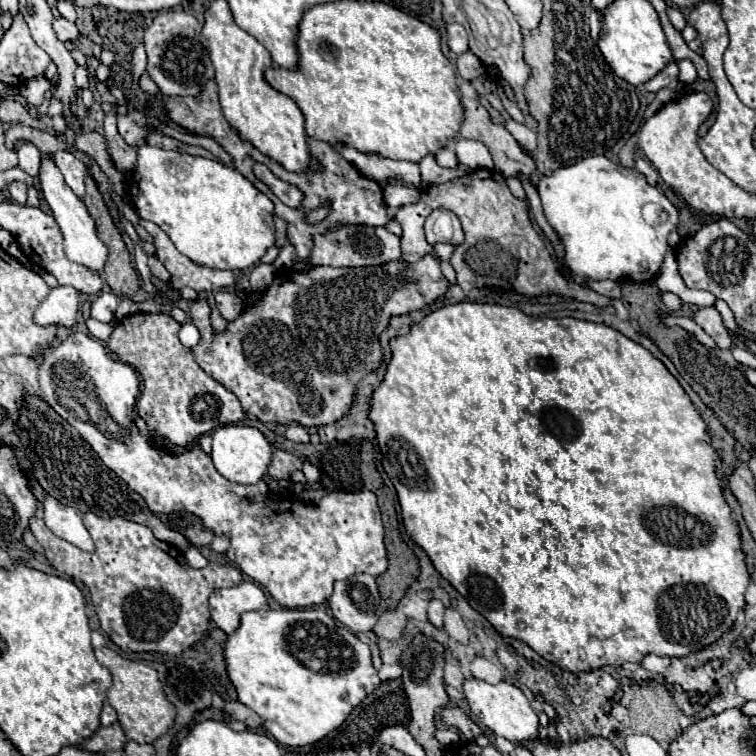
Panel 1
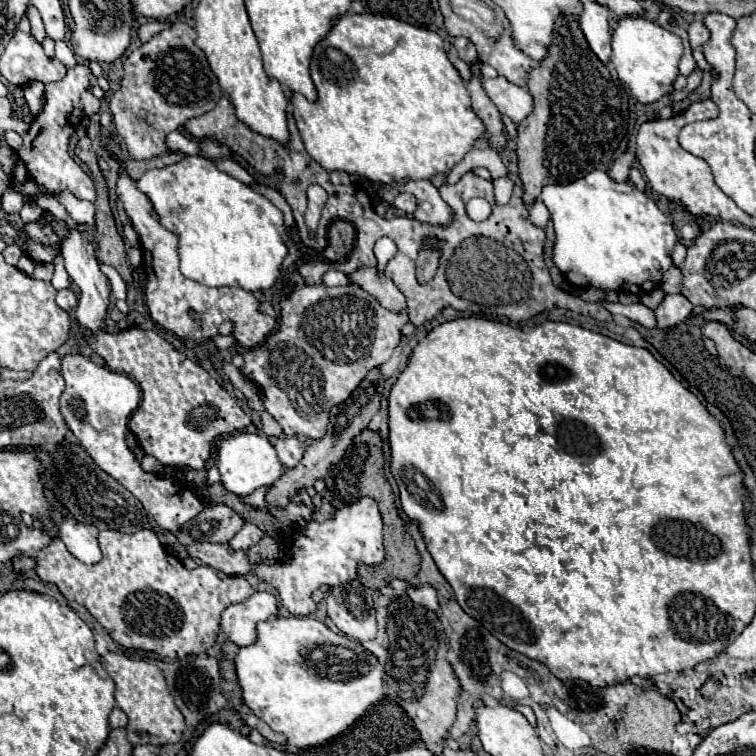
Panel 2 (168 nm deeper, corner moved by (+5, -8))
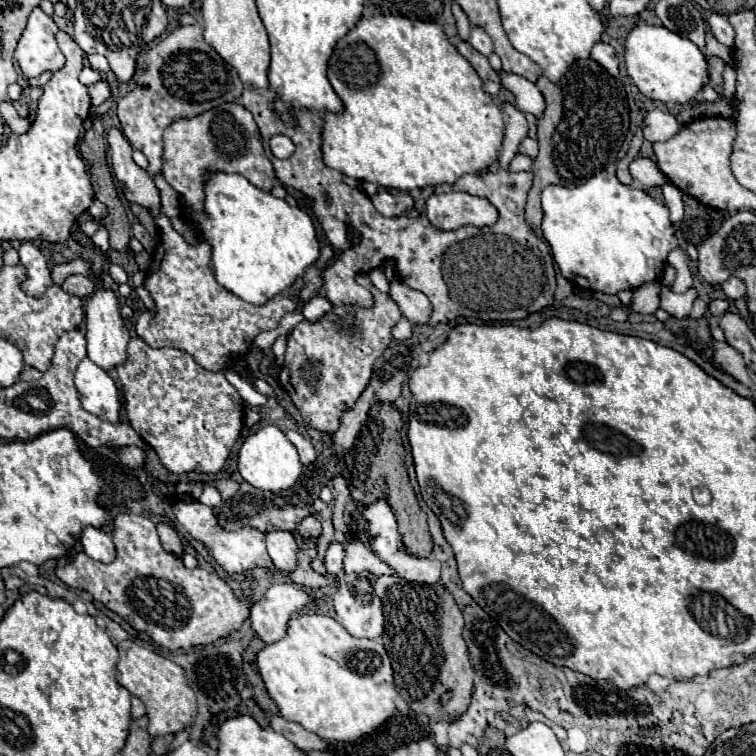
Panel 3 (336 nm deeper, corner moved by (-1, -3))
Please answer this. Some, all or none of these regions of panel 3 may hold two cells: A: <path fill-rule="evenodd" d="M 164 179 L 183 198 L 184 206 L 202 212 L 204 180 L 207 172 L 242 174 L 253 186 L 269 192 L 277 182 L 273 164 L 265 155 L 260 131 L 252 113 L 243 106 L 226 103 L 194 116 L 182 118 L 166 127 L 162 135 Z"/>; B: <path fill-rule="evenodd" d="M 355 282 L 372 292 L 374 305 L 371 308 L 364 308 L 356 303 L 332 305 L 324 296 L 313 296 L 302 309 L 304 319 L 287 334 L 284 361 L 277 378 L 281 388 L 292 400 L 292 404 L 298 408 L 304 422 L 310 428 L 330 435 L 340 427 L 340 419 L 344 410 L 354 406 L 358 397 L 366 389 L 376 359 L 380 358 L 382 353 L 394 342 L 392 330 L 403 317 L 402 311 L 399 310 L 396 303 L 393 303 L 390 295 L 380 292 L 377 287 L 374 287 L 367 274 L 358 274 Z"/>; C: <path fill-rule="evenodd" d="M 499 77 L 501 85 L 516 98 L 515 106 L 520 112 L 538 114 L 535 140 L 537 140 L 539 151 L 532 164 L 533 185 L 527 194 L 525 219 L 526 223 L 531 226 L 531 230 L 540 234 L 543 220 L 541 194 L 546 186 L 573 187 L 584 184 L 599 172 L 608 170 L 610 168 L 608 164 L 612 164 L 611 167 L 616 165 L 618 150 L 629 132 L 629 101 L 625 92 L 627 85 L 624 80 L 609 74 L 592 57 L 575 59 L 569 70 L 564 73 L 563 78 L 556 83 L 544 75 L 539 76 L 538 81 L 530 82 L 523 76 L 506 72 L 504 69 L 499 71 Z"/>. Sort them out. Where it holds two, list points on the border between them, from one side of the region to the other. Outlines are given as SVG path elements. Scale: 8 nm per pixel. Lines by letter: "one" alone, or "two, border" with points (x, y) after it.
A: one
B: two, border (333, 305), (319, 320), (304, 319)
C: two, border (535, 82), (544, 100), (544, 109), (538, 114)

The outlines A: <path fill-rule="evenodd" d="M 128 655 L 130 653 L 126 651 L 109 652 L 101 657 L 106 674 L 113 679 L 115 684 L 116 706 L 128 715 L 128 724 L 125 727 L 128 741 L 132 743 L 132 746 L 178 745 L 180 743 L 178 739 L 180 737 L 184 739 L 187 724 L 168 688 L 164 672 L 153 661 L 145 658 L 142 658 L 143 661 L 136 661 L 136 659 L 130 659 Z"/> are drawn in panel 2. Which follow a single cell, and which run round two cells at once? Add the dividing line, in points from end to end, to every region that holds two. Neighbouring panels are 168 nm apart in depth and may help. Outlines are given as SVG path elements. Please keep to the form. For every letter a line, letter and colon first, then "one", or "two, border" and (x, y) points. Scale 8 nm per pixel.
A: one

